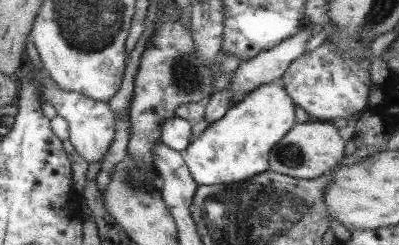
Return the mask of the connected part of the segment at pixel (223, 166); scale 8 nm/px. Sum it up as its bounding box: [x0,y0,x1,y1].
[184,81,297,186]

